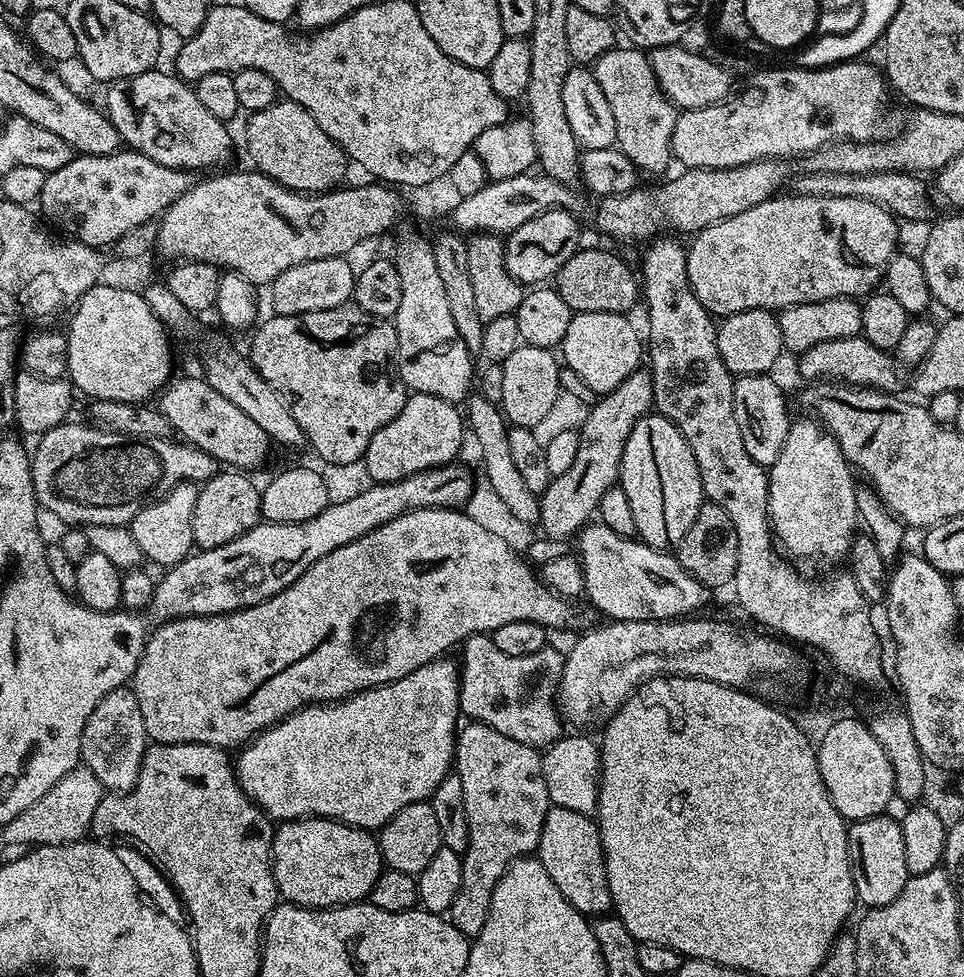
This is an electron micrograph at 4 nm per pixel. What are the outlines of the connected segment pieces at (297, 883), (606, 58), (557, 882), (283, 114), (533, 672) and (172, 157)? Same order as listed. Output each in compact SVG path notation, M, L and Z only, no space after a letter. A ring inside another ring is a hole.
M305 818L302 820L290 820L281 823L275 829L272 837L272 877L276 880L276 891L287 903L296 904L299 908L338 908L342 904L355 904L371 897L374 882L378 882L381 872L386 865L380 856L380 846L377 837L371 831L363 828L354 828L350 824L341 824L339 820L326 820L323 818Z
M613 46L591 65L590 71L606 94L610 114L614 114L616 127L615 147L641 173L649 172L656 176L673 163L672 135L678 109L668 95L660 89L658 78L652 69L651 59L639 47L620 48ZM644 55L644 56L643 56Z
M549 807L546 822L542 826L538 858L546 866L554 886L562 890L566 902L583 916L599 918L612 908L612 895L606 878L604 847L600 830L592 816L583 816L574 810Z
M280 98L275 104L251 113L247 119L244 140L248 143L249 158L256 163L253 164L255 171L277 180L283 188L305 194L323 194L333 191L350 169L350 161L338 142L334 142L334 138L314 122L310 113L298 106L298 102Z
M481 634L478 636L470 636L464 641L462 645L462 651L464 653L458 656L459 663L462 665L462 671L460 672L460 710L461 713L469 721L479 722L490 726L494 730L498 730L498 734L506 734L506 738L514 738L514 742L522 742L523 744L529 744L531 748L540 750L549 744L553 744L556 740L559 740L562 735L562 712L558 707L558 689L560 686L560 676L564 673L564 657L563 651L559 652L558 649L552 648L553 646L546 646L542 650L538 650L534 654L522 654L522 658L514 658L514 654L502 654L502 650L498 650L498 646L494 646L491 635Z
M160 71L143 72L131 80L114 80L107 85L108 97L103 107L121 141L162 166L185 168L190 173L195 173L196 168L216 170L224 166L219 164L226 163L232 156L229 125L214 118L214 114L198 102L198 94L191 83L171 71Z

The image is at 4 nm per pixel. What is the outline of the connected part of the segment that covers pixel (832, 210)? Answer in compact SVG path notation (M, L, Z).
M777 194L771 200L762 202L758 206L750 206L750 210L742 210L742 214L734 214L734 218L726 218L722 222L706 226L701 232L695 233L691 237L692 245L689 243L686 248L690 286L694 290L698 302L702 302L704 309L711 312L713 317L723 318L742 310L754 310L755 308L783 310L799 304L837 300L843 296L864 298L883 281L888 264L898 252L896 243L900 240L899 226L901 227L901 225L898 223L897 217L874 202L866 202L866 198L814 198L813 196L797 196L795 194L784 195Z

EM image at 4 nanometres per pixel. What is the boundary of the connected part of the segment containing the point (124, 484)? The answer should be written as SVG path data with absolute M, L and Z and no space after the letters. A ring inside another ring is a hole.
M65 422L54 426L35 441L36 452L31 453L32 488L36 492L36 503L41 509L53 512L68 526L131 525L147 504L162 499L174 486L185 482L199 485L218 471L218 461L201 448L172 438L150 438L149 436L123 436L120 432L107 432L91 423L72 424Z

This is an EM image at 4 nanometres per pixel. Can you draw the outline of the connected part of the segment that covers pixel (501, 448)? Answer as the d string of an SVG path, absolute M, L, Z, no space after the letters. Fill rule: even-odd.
M479 394L469 395L466 400L466 424L470 436L476 439L480 447L480 456L484 459L484 476L492 487L494 495L500 499L500 504L520 524L535 525L540 519L540 501L537 493L526 490L526 482L522 482L522 474L518 474L518 466L514 466L514 457L510 455L508 441L509 425L501 409Z

